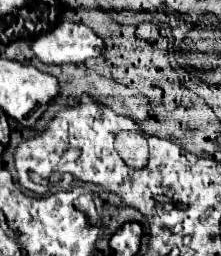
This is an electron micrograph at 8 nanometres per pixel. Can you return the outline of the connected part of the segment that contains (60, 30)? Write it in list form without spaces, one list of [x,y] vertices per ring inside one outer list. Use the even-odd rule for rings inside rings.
[[[64,20],[35,38],[31,47],[46,64],[80,64],[86,58],[100,56],[104,42],[88,26]]]

